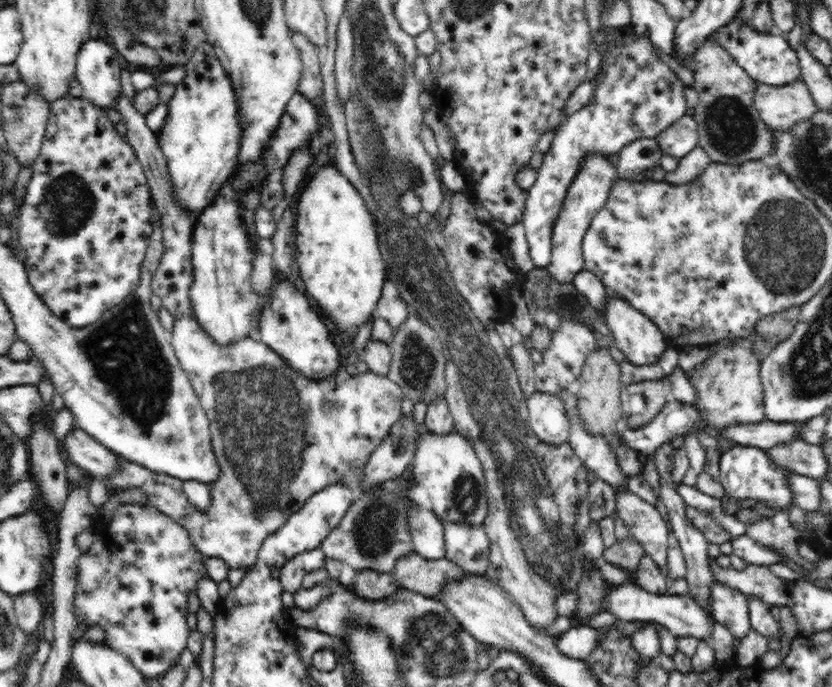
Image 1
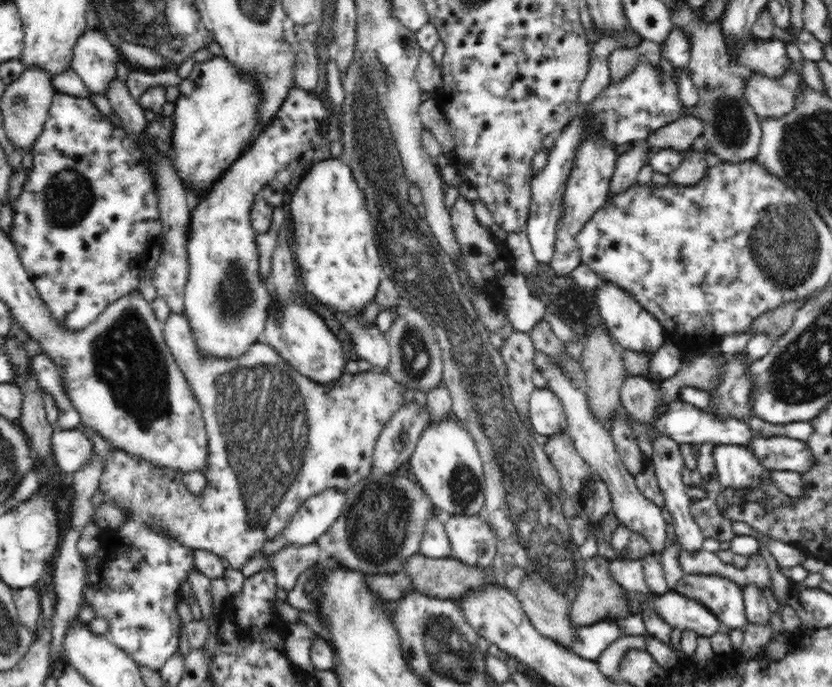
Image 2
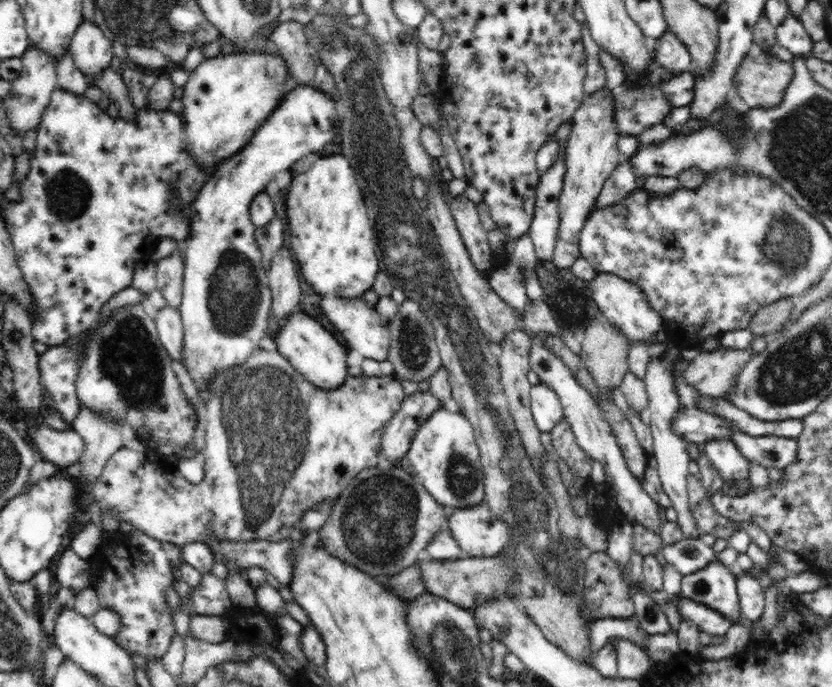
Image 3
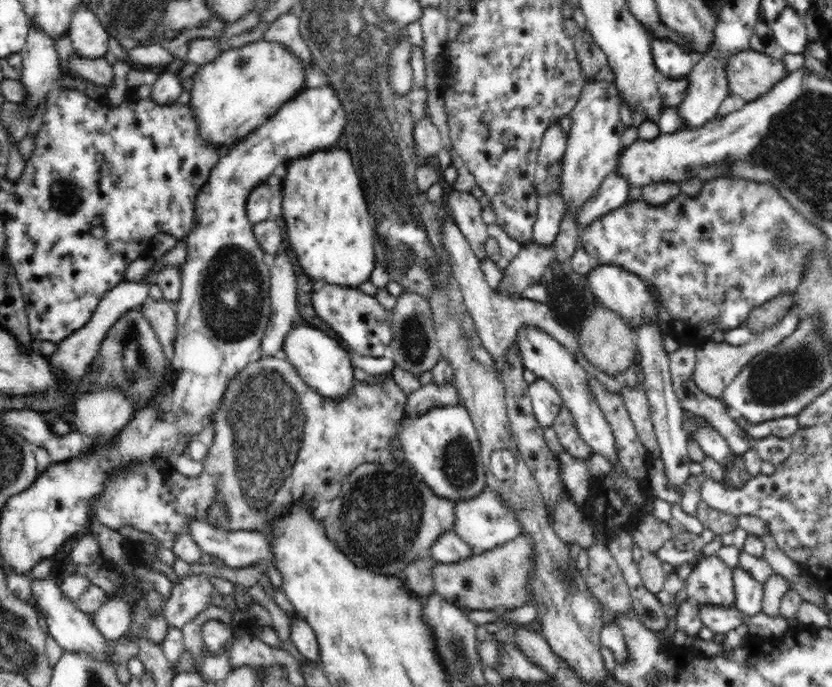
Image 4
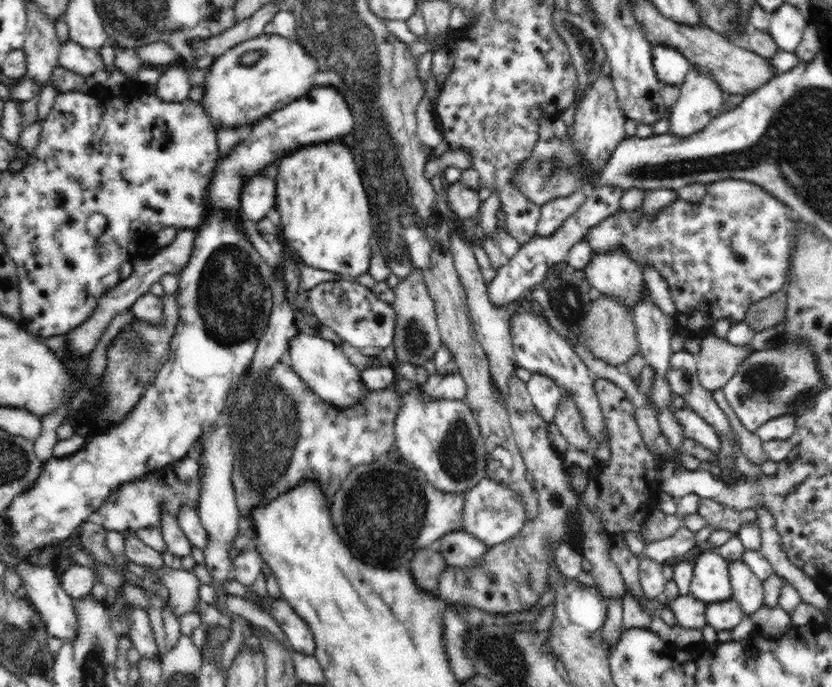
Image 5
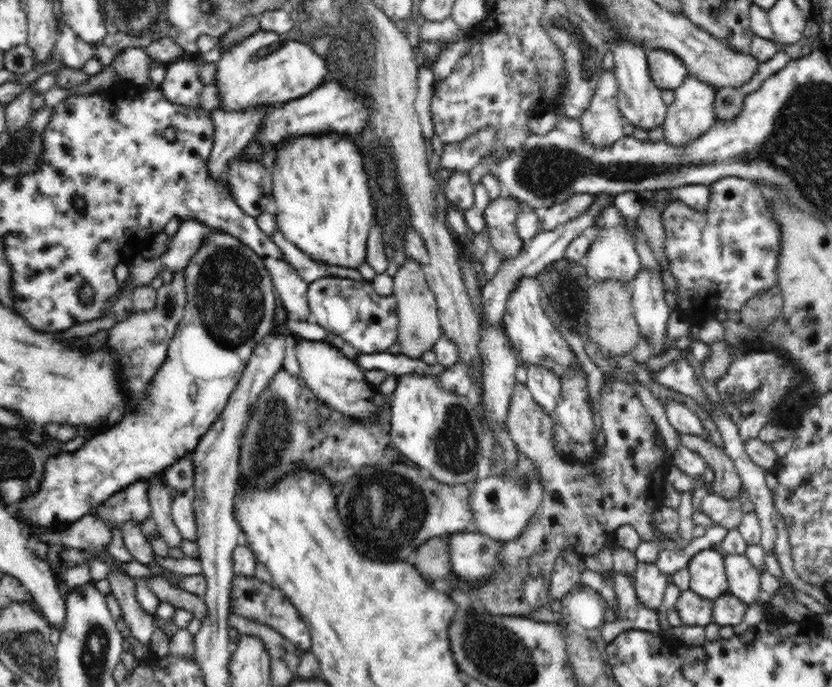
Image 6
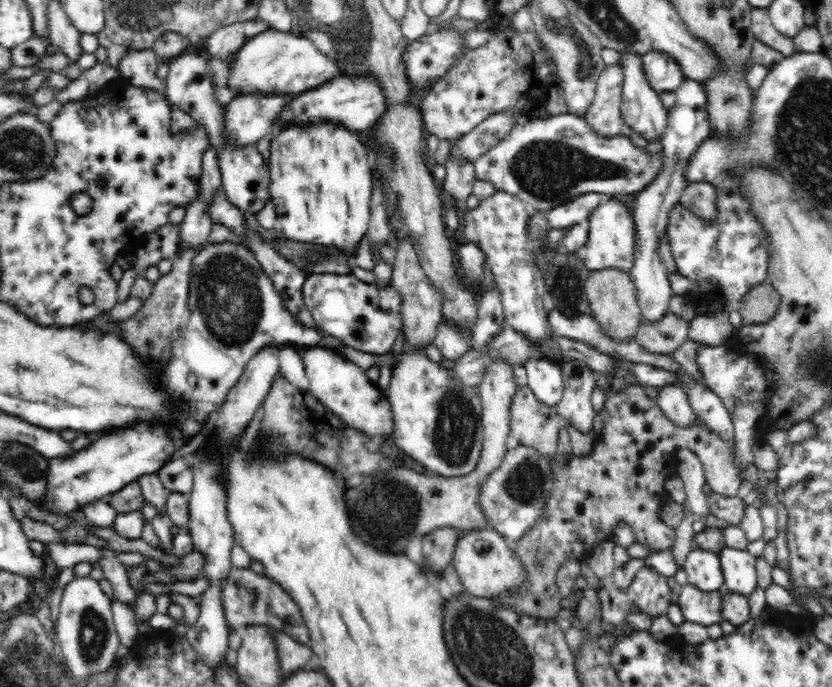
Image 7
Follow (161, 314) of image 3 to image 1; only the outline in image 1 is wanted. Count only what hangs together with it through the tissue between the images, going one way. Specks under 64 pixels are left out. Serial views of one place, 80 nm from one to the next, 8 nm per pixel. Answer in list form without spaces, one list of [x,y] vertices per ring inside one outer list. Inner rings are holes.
[[[184,316],[184,318],[176,318],[173,325],[173,332],[171,333],[172,346],[176,353],[177,359],[180,361],[182,368],[186,371],[189,381],[201,402],[202,408],[205,410],[206,416],[210,421],[209,429],[211,430],[211,444],[213,447],[214,455],[217,459],[217,464],[220,466],[221,475],[216,482],[210,484],[210,493],[212,498],[212,505],[210,509],[206,511],[196,511],[186,495],[180,479],[174,478],[170,475],[159,474],[152,470],[145,468],[144,466],[132,463],[128,460],[119,458],[119,472],[114,477],[104,478],[108,494],[113,495],[119,492],[123,492],[126,489],[137,488],[148,496],[148,500],[145,504],[141,504],[144,508],[151,508],[151,510],[158,510],[168,518],[174,520],[174,522],[184,527],[184,530],[188,531],[192,543],[196,550],[200,551],[205,556],[217,557],[224,560],[231,569],[244,569],[248,570],[258,560],[258,553],[264,539],[271,534],[274,534],[285,522],[294,514],[302,509],[307,501],[315,496],[318,492],[327,488],[327,486],[340,483],[346,485],[347,488],[354,488],[358,484],[362,484],[362,477],[364,477],[364,468],[368,464],[370,456],[376,451],[376,448],[389,436],[390,430],[398,423],[398,420],[402,417],[400,406],[402,406],[403,389],[399,384],[392,382],[387,376],[378,376],[373,372],[359,373],[358,375],[351,376],[345,371],[344,368],[339,368],[334,374],[316,381],[309,379],[303,375],[300,371],[294,370],[285,362],[277,352],[274,352],[267,344],[262,341],[257,342],[251,339],[249,336],[243,338],[237,343],[228,345],[226,347],[218,345],[202,327],[200,323],[196,322],[193,317]],[[321,400],[331,400],[333,407],[331,412],[324,413],[320,409]],[[356,477],[356,482],[348,482],[348,478]]]

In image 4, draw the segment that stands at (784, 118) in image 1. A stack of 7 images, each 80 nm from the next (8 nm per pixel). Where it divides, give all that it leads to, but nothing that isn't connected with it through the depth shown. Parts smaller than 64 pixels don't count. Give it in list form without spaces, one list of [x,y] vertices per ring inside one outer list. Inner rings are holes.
[[[752,49],[742,50],[742,52],[734,54],[734,56],[728,56],[724,60],[724,69],[726,69],[726,79],[729,83],[731,95],[738,95],[746,103],[768,95],[772,88],[776,87],[776,84],[786,78],[788,73],[779,54],[767,55]]]

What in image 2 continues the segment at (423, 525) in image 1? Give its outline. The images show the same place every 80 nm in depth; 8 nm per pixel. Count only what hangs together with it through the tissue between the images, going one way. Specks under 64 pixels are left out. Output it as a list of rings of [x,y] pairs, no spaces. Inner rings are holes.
[[[432,515],[424,525],[419,553],[434,559],[451,556],[450,541],[441,515]]]

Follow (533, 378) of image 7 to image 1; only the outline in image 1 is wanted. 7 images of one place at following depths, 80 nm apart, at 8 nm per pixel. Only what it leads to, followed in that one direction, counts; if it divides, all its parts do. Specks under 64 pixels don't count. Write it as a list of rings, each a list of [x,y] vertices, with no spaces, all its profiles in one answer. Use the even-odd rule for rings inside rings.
[[[534,391],[527,398],[530,429],[541,443],[558,447],[569,441],[569,418],[558,395]]]

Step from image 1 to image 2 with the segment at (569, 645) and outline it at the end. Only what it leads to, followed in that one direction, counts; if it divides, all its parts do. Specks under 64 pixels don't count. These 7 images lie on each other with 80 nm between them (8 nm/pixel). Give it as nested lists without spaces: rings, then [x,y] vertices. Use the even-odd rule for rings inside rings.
[[[603,619],[588,626],[577,627],[571,651],[586,660],[595,661],[607,646],[623,636],[622,629],[612,619]]]

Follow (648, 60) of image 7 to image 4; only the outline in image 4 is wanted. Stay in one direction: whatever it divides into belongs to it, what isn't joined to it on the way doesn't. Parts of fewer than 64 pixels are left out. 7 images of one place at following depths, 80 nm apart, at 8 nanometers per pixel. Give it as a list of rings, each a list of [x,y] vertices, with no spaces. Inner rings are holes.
[[[654,38],[651,47],[656,68],[670,80],[682,80],[696,63],[694,55],[670,39]]]

